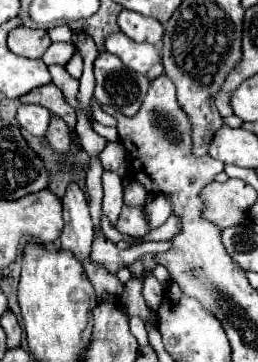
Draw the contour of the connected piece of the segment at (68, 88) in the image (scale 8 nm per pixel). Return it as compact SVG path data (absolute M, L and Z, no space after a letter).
M51 65L51 67L49 67L49 73L51 73L51 77L53 77L53 83L63 91L65 101L67 101L69 105L79 105L79 101L77 101L79 81L73 79L73 77L67 73L67 69L61 67L61 65Z

